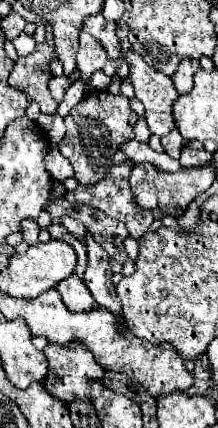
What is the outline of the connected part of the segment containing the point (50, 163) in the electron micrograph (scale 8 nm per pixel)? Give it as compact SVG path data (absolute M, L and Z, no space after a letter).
M52 147L52 149L48 151L44 163L46 163L48 173L50 173L54 179L58 179L58 181L64 181L64 179L68 179L68 177L74 175L74 169L72 169L70 161L58 151L58 147Z

